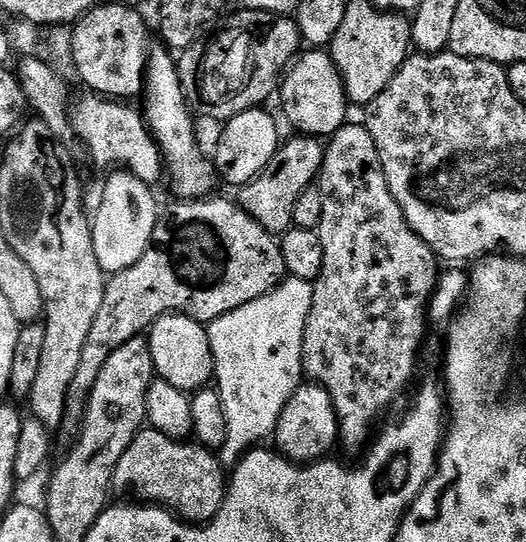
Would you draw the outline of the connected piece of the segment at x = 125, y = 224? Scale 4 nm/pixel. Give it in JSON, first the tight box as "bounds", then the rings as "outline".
{"bounds":[91,170,158,274],"outline":[[[116,170],[104,184],[104,193],[100,196],[100,205],[91,221],[94,258],[106,274],[121,272],[123,268],[134,266],[142,254],[152,244],[152,235],[156,229],[158,207],[156,196],[149,185],[143,184],[132,172]]]}

